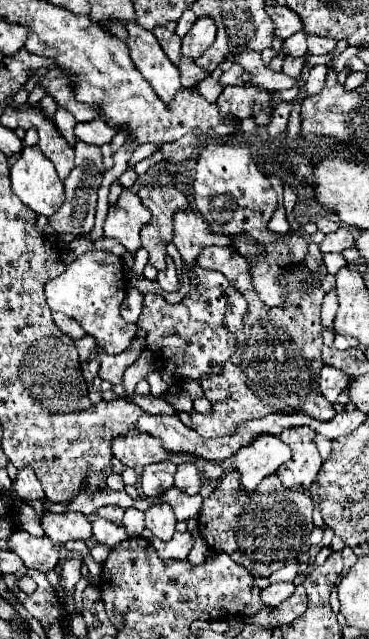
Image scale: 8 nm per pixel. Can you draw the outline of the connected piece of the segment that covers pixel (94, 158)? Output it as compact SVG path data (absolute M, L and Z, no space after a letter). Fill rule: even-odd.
M76 141L76 167L72 169L72 173L68 175L68 179L64 181L64 191L66 191L66 201L60 207L58 213L54 213L48 223L52 227L54 233L58 235L88 235L94 229L94 215L96 215L96 191L102 183L102 175L104 175L104 163L102 163L102 153L100 147L96 145L86 145L82 141Z

